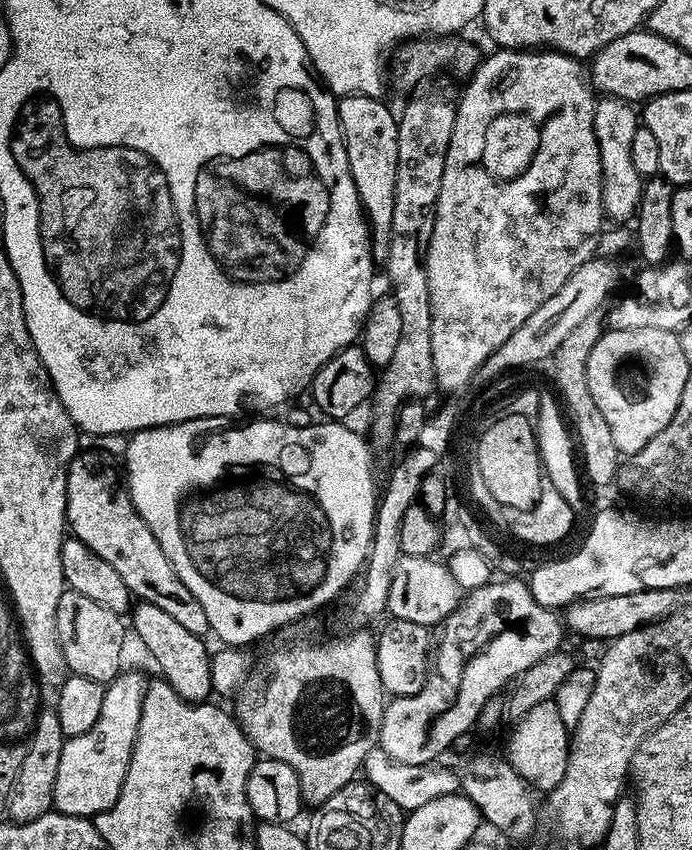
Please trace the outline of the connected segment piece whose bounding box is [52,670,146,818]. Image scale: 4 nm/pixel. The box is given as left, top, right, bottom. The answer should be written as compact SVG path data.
M121 671L120 675L107 685L102 698L102 714L98 714L98 722L86 734L69 736L62 746L57 777L54 779L54 798L52 807L55 811L67 816L95 818L100 812L110 810L122 790L122 782L126 782L126 770L130 766L130 758L134 750L134 742L138 734L138 722L142 714L142 698L146 680L136 672Z

